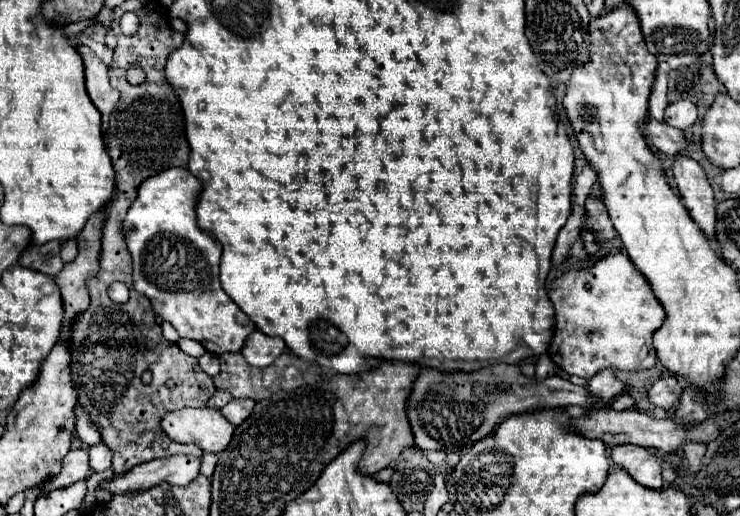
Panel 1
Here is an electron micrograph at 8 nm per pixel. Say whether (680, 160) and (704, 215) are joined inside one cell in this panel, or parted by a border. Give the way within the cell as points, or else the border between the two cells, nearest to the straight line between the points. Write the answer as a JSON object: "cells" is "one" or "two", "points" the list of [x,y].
{"cells":"one","points":[[686,167],[698,209]]}

